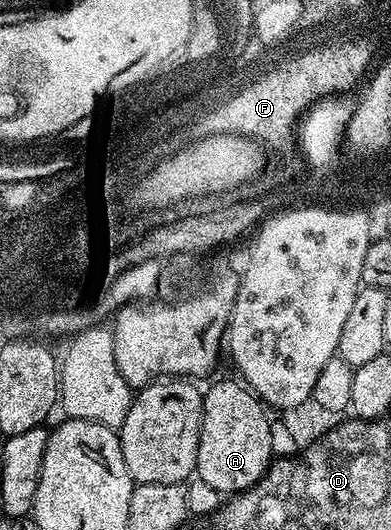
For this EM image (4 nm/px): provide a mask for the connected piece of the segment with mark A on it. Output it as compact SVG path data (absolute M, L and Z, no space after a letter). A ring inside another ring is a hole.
M234 379L212 384L202 396L196 475L219 493L237 493L256 485L272 462L271 416L266 416L267 408L253 391Z

